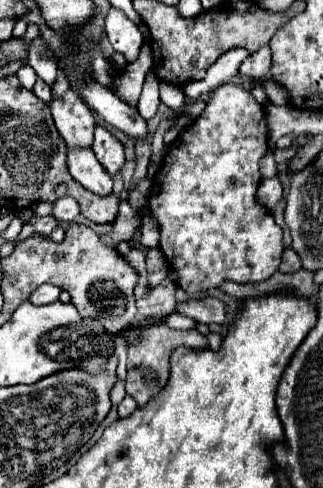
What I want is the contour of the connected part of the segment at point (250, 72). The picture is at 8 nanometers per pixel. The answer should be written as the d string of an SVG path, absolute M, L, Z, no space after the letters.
M262 46L262 50L250 54L238 68L238 72L242 76L250 76L250 78L260 78L266 74L266 70L270 68L270 46Z

